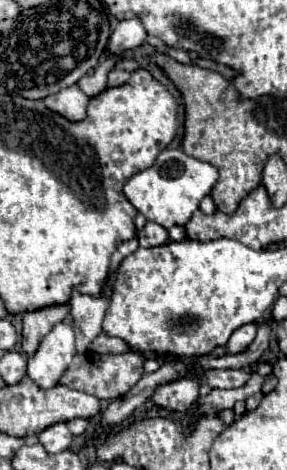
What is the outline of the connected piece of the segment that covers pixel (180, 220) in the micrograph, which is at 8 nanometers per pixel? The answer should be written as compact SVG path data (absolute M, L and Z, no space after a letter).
M166 148L158 154L158 160L154 166L134 174L126 186L124 194L132 202L132 206L146 216L146 220L158 222L164 228L172 226L184 226L194 210L198 210L200 200L208 196L218 180L218 170L202 160L196 160L180 148Z

